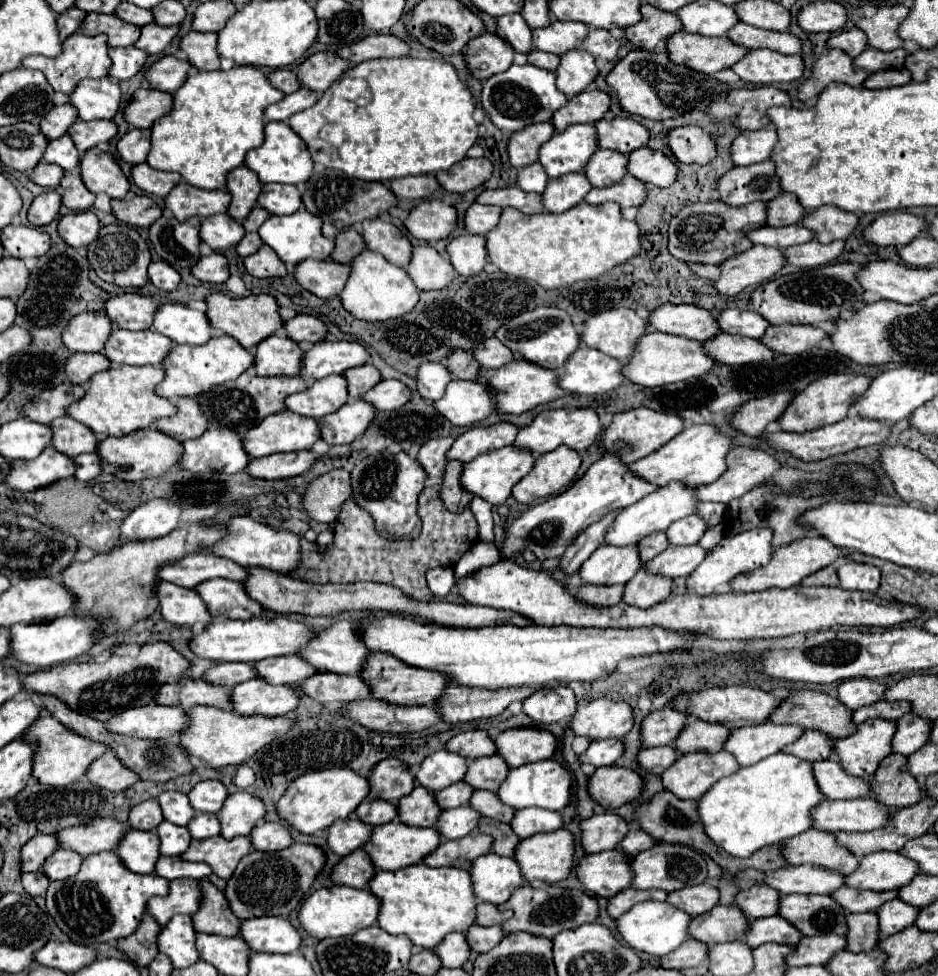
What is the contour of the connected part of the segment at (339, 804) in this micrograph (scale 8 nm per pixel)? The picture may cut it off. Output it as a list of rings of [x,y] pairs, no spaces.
[[[329,768],[303,774],[295,778],[285,792],[285,796],[277,802],[279,816],[297,828],[303,834],[315,834],[319,830],[329,828],[335,820],[349,818],[355,808],[367,798],[369,794],[369,780],[359,776],[351,768]]]

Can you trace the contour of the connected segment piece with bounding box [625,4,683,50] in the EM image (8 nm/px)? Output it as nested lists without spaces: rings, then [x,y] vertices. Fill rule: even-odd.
[[[643,4],[641,14],[643,14],[643,20],[625,30],[627,40],[631,40],[637,48],[653,50],[657,42],[667,40],[675,32],[683,30],[679,16],[673,12],[663,12],[651,4]]]

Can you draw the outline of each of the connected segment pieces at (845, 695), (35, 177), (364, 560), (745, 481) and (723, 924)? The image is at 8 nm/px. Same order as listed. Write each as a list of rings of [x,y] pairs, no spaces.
[[[855,678],[855,680],[843,680],[837,688],[837,698],[851,710],[857,710],[861,706],[869,706],[873,702],[879,702],[885,694],[887,686],[879,684],[871,678]]]
[[[39,162],[31,174],[31,180],[43,188],[57,188],[63,176],[63,168],[49,162]]]
[[[439,486],[425,488],[419,496],[419,518],[423,524],[421,536],[417,540],[405,542],[391,542],[383,540],[371,524],[371,518],[363,508],[359,508],[353,500],[347,500],[341,506],[339,518],[333,526],[335,542],[331,548],[319,548],[305,538],[301,538],[301,564],[289,574],[295,580],[311,582],[311,584],[327,584],[327,582],[341,582],[351,584],[347,580],[365,580],[377,584],[391,584],[403,590],[413,600],[427,600],[431,598],[429,588],[425,586],[425,572],[437,566],[451,566],[455,564],[461,554],[465,554],[479,538],[477,538],[477,522],[471,510],[461,514],[451,514],[435,500],[435,492]]]
[[[733,448],[727,454],[727,470],[711,484],[701,484],[695,488],[695,498],[705,502],[723,502],[727,504],[733,498],[739,498],[753,490],[759,484],[771,480],[773,472],[779,470],[779,462],[763,450],[755,448]]]
[[[717,904],[713,910],[695,916],[691,922],[691,936],[705,944],[719,944],[731,940],[743,940],[749,930],[749,918],[735,904]]]

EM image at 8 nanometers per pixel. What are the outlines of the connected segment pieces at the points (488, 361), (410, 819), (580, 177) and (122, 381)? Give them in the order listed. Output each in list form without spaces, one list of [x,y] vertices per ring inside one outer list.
[[[491,338],[491,340],[485,340],[479,348],[475,348],[475,358],[479,360],[479,364],[483,364],[483,368],[491,370],[491,368],[501,368],[509,362],[513,362],[513,352],[501,344],[497,338]]]
[[[421,784],[397,804],[399,820],[409,826],[435,826],[441,814],[441,808],[435,800],[435,794]]]
[[[567,174],[551,178],[543,192],[543,206],[551,214],[561,214],[583,202],[591,188],[593,186],[585,174]]]
[[[121,366],[95,374],[87,384],[87,396],[69,408],[69,416],[91,426],[101,436],[127,436],[133,430],[149,428],[159,418],[177,414],[171,400],[155,394],[155,386],[165,378],[163,366]]]

